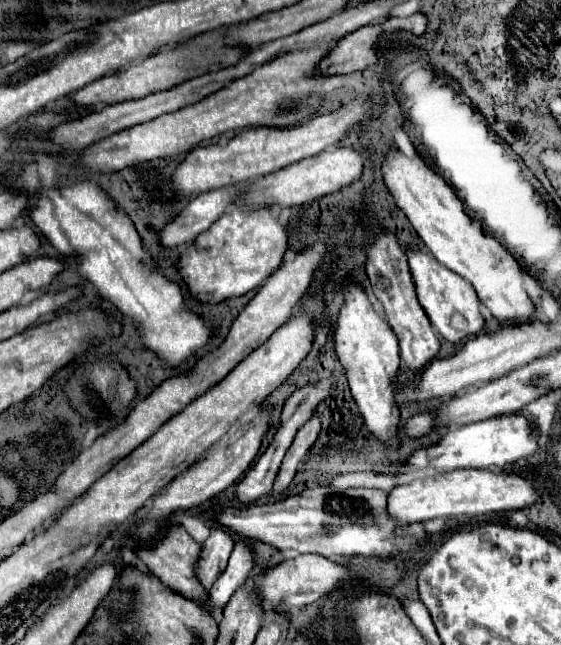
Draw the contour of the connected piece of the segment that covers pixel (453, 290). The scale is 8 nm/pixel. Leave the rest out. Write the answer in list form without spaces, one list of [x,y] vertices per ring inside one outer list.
[[[408,248],[408,266],[416,286],[418,302],[422,304],[432,326],[438,330],[438,334],[444,340],[456,344],[458,340],[478,334],[484,328],[484,318],[478,308],[478,296],[462,276],[438,264],[438,260],[434,260],[434,256],[430,256],[428,252],[420,252],[414,248]]]

